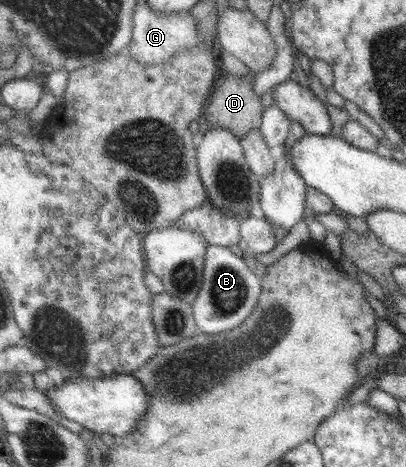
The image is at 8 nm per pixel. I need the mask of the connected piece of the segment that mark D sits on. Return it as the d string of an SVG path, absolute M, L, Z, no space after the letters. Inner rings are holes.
M249 74L253 77L240 77L229 75L221 85L213 92L210 103L205 112L207 124L210 129L226 128L242 139L247 136L251 130L257 130L262 125L264 110L262 97L254 91L254 82L257 74Z

